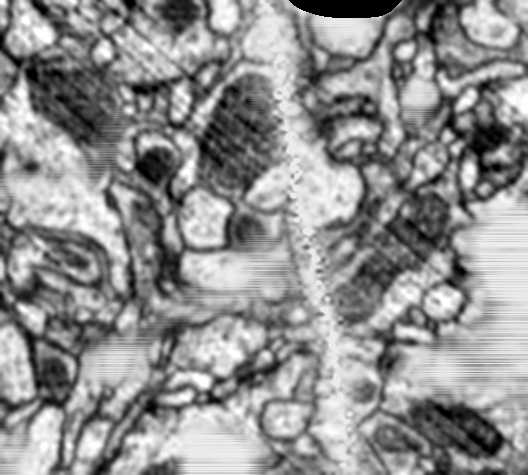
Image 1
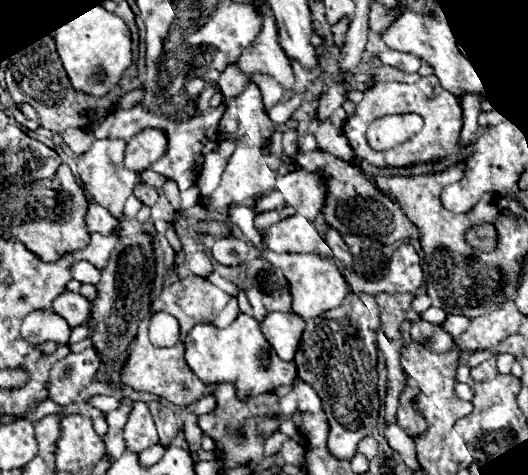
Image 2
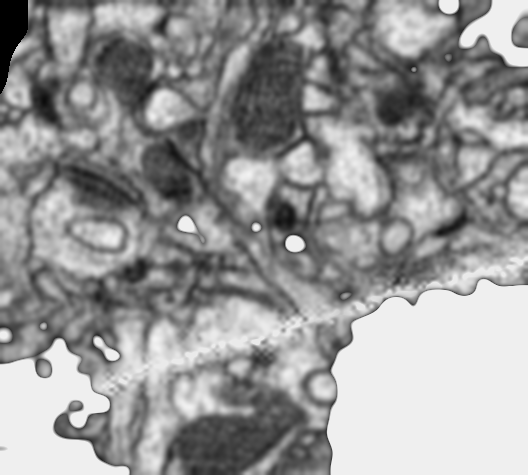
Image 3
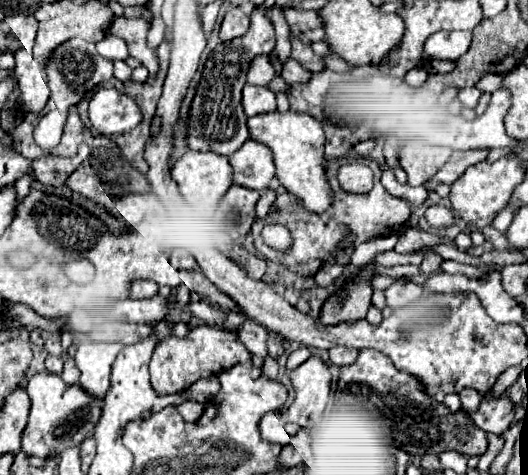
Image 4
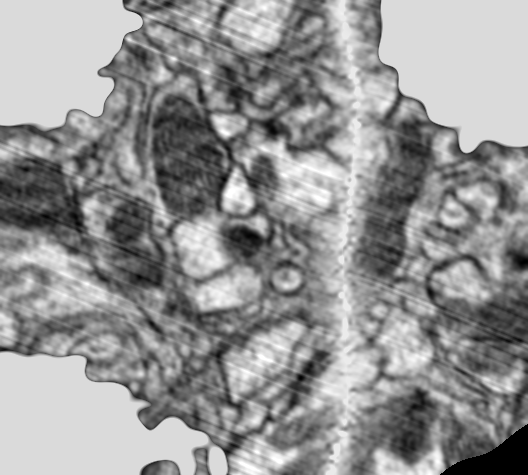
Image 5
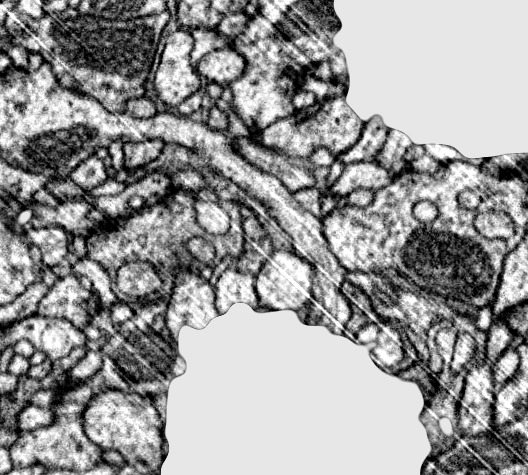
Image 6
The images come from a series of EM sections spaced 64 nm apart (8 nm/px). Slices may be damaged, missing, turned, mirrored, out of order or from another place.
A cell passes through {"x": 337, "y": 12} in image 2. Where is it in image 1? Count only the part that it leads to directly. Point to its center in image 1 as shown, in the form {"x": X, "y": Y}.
{"x": 43, "y": 451}

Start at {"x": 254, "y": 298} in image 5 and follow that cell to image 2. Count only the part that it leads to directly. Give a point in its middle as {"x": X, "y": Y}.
{"x": 298, "y": 193}

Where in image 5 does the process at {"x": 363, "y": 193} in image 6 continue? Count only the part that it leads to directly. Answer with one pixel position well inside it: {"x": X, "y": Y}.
{"x": 24, "y": 214}

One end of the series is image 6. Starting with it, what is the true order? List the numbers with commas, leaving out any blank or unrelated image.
6, 4, 3, 2, 5, 1

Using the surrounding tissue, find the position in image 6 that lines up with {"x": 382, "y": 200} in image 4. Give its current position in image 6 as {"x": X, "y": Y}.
{"x": 109, "y": 259}

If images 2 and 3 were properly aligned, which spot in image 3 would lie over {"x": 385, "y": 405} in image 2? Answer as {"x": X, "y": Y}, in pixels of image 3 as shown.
{"x": 252, "y": 48}

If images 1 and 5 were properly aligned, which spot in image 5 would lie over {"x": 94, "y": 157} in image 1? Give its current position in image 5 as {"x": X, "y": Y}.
{"x": 69, "y": 245}

